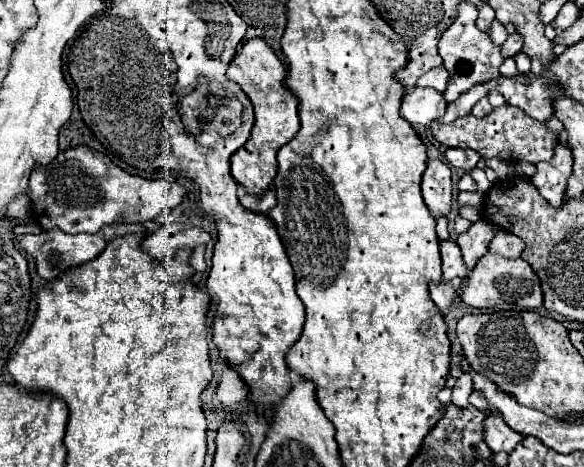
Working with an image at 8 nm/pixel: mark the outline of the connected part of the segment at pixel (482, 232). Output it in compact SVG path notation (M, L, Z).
M478 220L466 232L462 232L458 236L456 242L462 250L462 258L464 258L464 264L468 270L472 270L476 266L476 262L488 252L488 244L496 232L498 232L496 226L488 224L486 220Z

